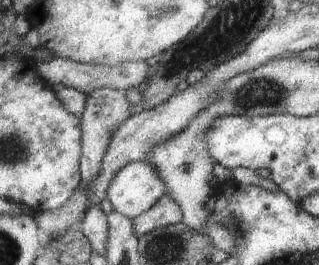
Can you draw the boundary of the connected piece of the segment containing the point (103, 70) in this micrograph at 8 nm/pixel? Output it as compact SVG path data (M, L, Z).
M55 57L50 63L38 63L39 76L48 80L52 86L62 84L71 88L79 89L85 94L89 94L96 88L112 88L113 90L121 90L134 87L142 89L145 82L149 80L150 66L152 62L135 61L125 63L118 67L110 67L107 65L88 65L87 63L78 63L77 61Z

